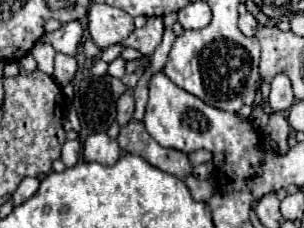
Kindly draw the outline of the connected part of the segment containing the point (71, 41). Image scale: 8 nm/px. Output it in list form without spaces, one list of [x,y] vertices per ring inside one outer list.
[[[72,20],[72,22],[62,24],[62,28],[56,30],[56,32],[44,32],[38,38],[38,44],[48,42],[48,44],[54,46],[56,52],[64,52],[68,56],[76,56],[80,40],[82,40],[82,26],[80,26],[78,20]]]

